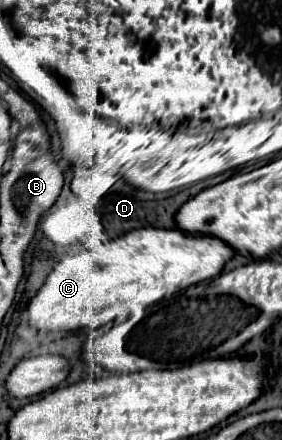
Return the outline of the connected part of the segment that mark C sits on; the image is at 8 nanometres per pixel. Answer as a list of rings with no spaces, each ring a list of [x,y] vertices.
[[[140,227],[124,233],[122,237],[112,239],[100,251],[82,251],[72,257],[62,257],[52,273],[48,275],[46,283],[40,289],[40,297],[36,295],[28,305],[28,321],[32,327],[42,331],[72,331],[80,327],[98,329],[106,323],[118,321],[130,315],[136,307],[148,307],[158,301],[171,299],[174,293],[202,283],[206,279],[214,279],[222,273],[224,265],[236,253],[228,243],[218,237],[182,231],[182,229],[162,229],[162,227]]]

